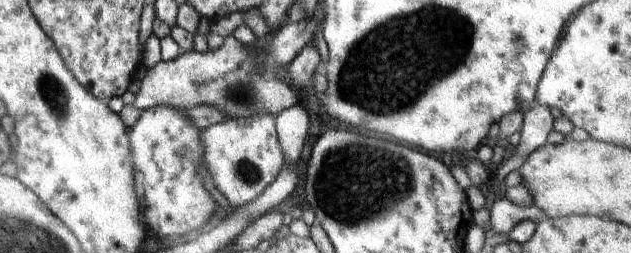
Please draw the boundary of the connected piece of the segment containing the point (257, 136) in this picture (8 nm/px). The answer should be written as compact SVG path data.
M271 114L226 119L203 129L202 142L211 180L233 209L257 200L265 188L274 182L285 164L275 127L275 116Z

